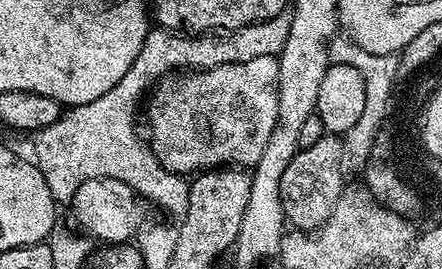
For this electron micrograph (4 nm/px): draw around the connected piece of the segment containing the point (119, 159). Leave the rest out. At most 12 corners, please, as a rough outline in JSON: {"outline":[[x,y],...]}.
{"outline":[[290,19],[148,31],[121,82],[30,133],[56,202],[117,178],[182,218],[190,183],[135,133],[138,72],[278,57]]}

